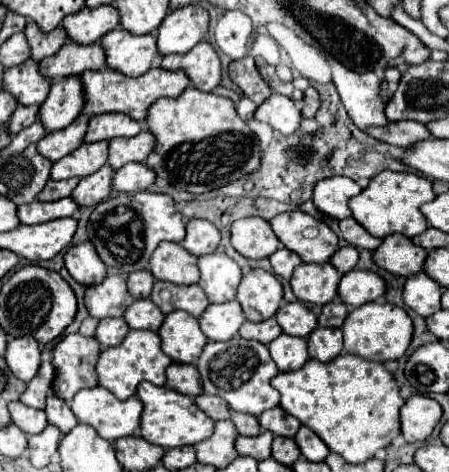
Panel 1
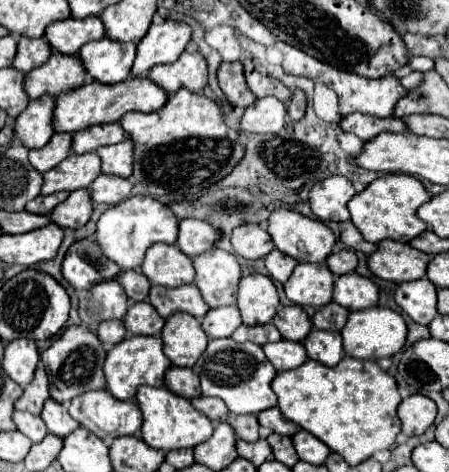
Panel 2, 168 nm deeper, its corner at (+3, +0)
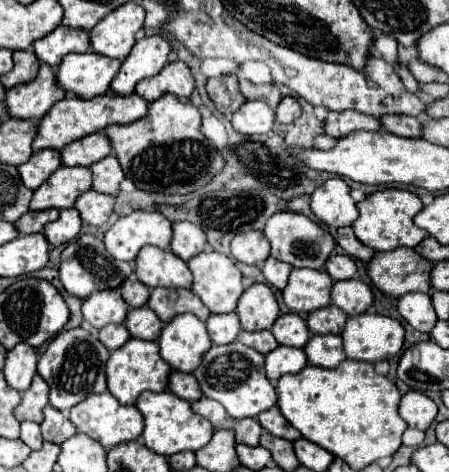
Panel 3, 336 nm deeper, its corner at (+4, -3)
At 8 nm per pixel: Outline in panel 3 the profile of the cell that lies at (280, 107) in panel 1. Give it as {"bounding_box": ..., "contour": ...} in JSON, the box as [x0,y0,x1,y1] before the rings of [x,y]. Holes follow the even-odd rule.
{"bounding_box":[232,102,276,134],"contour":[[[248,102],[232,116],[232,126],[240,134],[266,134],[274,128],[276,112],[266,102]]]}

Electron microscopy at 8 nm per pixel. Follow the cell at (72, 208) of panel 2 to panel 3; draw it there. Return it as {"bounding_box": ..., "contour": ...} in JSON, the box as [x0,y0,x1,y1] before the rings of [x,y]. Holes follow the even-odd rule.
{"bounding_box":[44,208,82,246],"contour":[[[64,208],[60,212],[60,218],[44,226],[44,236],[52,246],[66,244],[78,236],[82,228],[82,218],[78,216],[76,208]]]}

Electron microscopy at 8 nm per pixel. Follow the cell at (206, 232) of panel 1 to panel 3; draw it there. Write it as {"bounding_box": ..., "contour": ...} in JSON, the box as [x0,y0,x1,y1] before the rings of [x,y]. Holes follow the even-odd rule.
{"bounding_box":[170,222,206,260],"contour":[[[176,222],[172,228],[174,228],[174,236],[172,236],[170,250],[178,258],[190,260],[196,254],[206,250],[206,234],[196,224],[192,224],[192,222]]]}

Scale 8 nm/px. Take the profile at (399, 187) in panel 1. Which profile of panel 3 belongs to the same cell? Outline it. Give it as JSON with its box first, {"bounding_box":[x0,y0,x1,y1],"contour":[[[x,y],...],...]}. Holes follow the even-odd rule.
{"bounding_box":[352,188,428,250],"contour":[[[382,188],[376,190],[374,194],[366,196],[362,202],[358,202],[358,212],[360,216],[356,218],[356,222],[352,224],[354,234],[358,236],[358,240],[366,246],[370,246],[372,250],[392,250],[398,246],[408,246],[414,248],[416,244],[420,244],[428,234],[426,230],[418,228],[412,218],[422,210],[422,200],[404,188]]]}

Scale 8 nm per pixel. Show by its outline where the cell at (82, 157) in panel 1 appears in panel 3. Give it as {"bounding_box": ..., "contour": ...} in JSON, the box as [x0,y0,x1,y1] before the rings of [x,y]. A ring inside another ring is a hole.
{"bounding_box":[30,166,92,210],"contour":[[[60,166],[40,188],[34,190],[30,210],[70,208],[74,200],[92,188],[92,172],[86,166]]]}

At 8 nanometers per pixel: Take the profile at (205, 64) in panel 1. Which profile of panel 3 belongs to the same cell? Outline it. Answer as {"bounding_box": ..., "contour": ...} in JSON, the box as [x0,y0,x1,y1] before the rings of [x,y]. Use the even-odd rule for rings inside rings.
{"bounding_box":[136,60,194,102],"contour":[[[176,60],[166,64],[156,76],[144,78],[136,86],[136,94],[146,98],[148,102],[162,98],[164,94],[176,94],[180,98],[190,98],[194,92],[194,76],[188,64]]]}

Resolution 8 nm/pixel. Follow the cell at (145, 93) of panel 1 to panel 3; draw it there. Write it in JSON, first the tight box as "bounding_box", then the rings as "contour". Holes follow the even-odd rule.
{"bounding_box":[32,92,148,150],"contour":[[[112,92],[102,94],[102,96],[94,96],[90,100],[78,98],[78,96],[66,96],[60,102],[56,102],[48,114],[38,122],[38,136],[32,144],[34,150],[42,150],[42,148],[54,148],[54,150],[62,150],[66,144],[94,134],[94,132],[102,132],[106,126],[110,124],[130,124],[142,116],[146,116],[148,112],[148,100],[144,100],[142,96],[130,94],[130,96],[116,96]]]}

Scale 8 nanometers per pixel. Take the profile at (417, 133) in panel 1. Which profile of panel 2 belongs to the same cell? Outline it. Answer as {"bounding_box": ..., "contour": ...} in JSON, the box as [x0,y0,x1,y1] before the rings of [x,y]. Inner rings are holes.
{"bounding_box":[341,113,405,141],"contour":[[[353,113],[353,115],[347,115],[341,119],[341,129],[343,131],[349,131],[349,133],[355,133],[359,139],[363,141],[369,141],[371,137],[383,133],[383,131],[389,131],[389,133],[403,133],[405,131],[405,125],[401,119],[397,117],[369,117],[367,113]]]}

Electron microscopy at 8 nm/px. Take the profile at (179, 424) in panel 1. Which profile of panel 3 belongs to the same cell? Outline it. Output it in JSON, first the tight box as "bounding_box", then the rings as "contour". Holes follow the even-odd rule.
{"bounding_box":[136,390,214,456],"contour":[[[168,390],[162,392],[162,394],[144,392],[144,394],[140,394],[136,406],[144,416],[144,432],[142,432],[144,446],[148,446],[156,454],[172,456],[172,454],[182,452],[182,450],[196,452],[200,448],[204,448],[210,442],[212,434],[214,434],[214,428],[206,418],[192,412],[192,408],[186,400],[174,396]]]}

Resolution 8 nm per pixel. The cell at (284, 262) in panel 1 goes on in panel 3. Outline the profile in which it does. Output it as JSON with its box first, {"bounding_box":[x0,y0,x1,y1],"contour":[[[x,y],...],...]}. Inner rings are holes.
{"bounding_box":[262,258,290,288],"contour":[[[268,258],[266,262],[264,262],[264,266],[262,266],[262,274],[266,276],[266,280],[268,280],[268,284],[272,284],[272,286],[276,286],[276,288],[284,288],[286,286],[286,282],[288,282],[288,276],[290,276],[290,264],[286,264],[286,262],[280,262],[280,260],[276,260],[276,258]]]}

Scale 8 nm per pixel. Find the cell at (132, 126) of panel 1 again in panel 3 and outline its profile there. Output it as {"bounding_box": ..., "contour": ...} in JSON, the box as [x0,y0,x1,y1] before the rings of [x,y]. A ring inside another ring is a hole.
{"bounding_box":[62,132,112,166],"contour":[[[104,132],[90,134],[86,138],[74,140],[62,148],[62,164],[64,166],[90,166],[100,158],[112,154],[112,144]]]}

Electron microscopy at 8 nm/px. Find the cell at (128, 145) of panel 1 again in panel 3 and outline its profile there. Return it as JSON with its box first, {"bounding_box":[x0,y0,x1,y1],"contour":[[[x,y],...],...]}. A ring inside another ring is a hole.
{"bounding_box":[90,154,124,194],"contour":[[[114,154],[98,160],[90,168],[92,168],[92,178],[94,178],[94,184],[92,184],[94,190],[102,194],[118,194],[120,182],[124,180],[124,172]]]}

